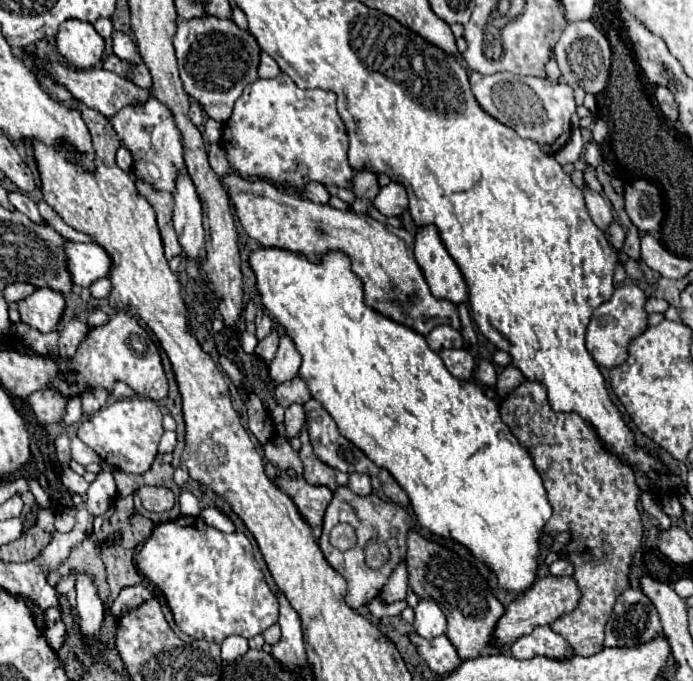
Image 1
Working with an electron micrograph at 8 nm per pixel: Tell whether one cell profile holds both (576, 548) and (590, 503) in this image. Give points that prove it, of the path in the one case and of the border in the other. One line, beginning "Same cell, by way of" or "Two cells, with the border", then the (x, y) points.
Same cell, by way of (573, 514)

